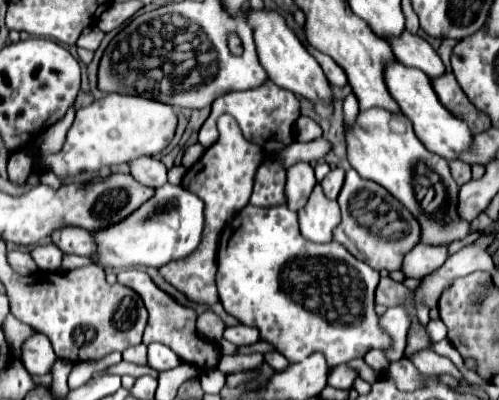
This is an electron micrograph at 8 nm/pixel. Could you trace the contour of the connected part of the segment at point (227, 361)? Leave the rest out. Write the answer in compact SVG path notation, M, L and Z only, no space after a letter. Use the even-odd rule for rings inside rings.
M255 353L255 355L223 355L219 361L219 369L223 373L235 373L235 371L249 371L255 369L263 363L263 355Z

